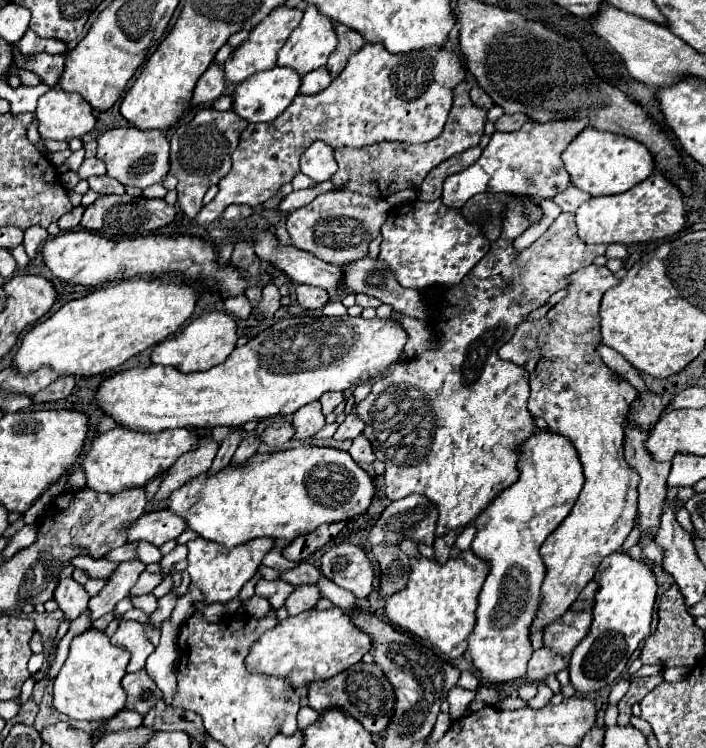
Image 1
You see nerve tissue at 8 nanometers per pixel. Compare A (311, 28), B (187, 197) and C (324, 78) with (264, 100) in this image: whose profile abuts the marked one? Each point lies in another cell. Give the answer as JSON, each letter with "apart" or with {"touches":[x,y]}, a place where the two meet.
{"A":{"touches":[290,68]},"B":{"touches":[238,116]},"C":{"touches":[300,84]}}

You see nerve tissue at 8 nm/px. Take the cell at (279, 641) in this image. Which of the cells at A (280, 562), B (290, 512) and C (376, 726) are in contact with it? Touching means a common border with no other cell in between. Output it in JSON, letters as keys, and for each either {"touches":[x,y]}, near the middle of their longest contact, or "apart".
{"A":"apart","B":"apart","C":{"touches":[336,673]}}

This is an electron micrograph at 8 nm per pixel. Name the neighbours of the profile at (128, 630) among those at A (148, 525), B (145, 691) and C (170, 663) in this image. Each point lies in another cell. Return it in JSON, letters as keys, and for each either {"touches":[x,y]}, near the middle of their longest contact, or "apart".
{"A":"apart","B":{"touches":[136,671]},"C":{"touches":[147,657]}}

